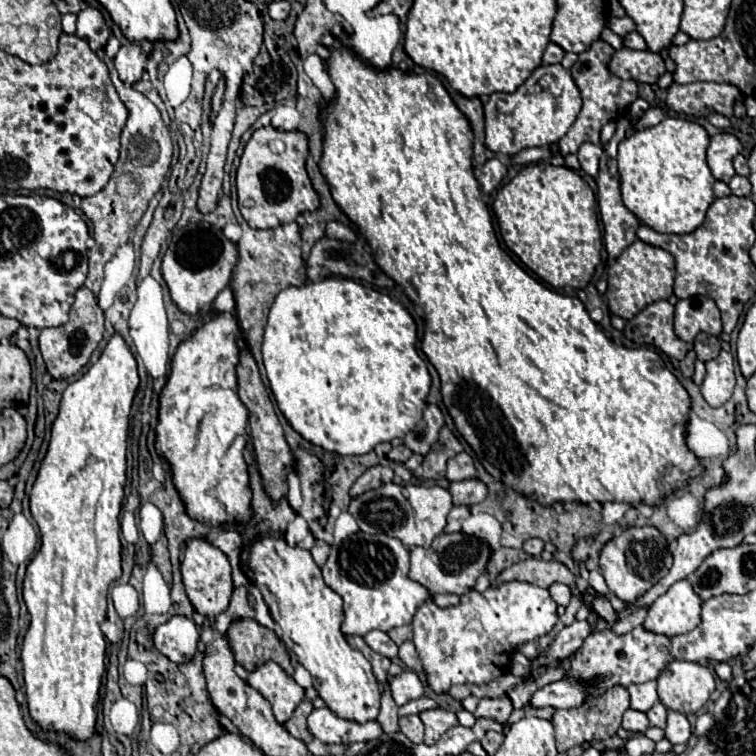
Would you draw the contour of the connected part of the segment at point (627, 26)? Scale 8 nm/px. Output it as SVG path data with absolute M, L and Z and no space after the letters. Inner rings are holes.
M623 16L623 18L607 18L607 28L611 28L617 36L625 36L627 32L633 32L635 30L635 24L629 16Z

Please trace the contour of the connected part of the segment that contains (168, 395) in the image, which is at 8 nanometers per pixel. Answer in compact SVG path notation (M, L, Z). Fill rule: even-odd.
M217 312L211 318L211 322L203 324L191 338L179 344L173 356L171 376L159 400L159 424L155 448L171 464L173 482L175 488L179 490L179 496L185 502L187 514L207 524L247 522L251 518L249 474L243 458L243 448L249 440L245 430L247 408L237 396L237 376L235 376L235 364L239 356L239 346L235 340L237 332L239 332L237 318L227 312Z

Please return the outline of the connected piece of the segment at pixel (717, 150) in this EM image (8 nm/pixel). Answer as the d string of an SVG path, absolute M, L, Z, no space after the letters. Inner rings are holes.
M727 132L715 134L711 138L711 144L707 148L707 164L719 182L729 184L729 180L735 176L733 158L739 154L739 146L739 140Z

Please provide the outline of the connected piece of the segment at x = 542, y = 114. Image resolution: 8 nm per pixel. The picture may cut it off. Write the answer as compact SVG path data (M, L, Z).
M561 64L539 66L513 94L495 92L489 96L485 104L485 144L489 150L507 156L525 148L555 144L567 134L579 112L581 94L571 74Z

